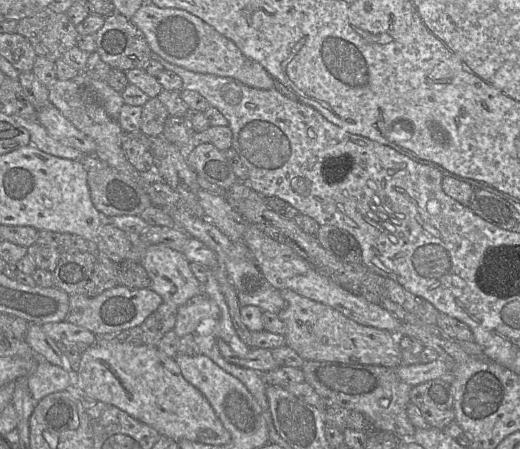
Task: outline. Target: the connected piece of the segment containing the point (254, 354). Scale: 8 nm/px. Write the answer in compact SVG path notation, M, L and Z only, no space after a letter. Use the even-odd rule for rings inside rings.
M222 339L217 340L217 346L226 361L240 367L254 369L259 373L278 368L278 364L269 349L250 348L246 355L238 355Z

